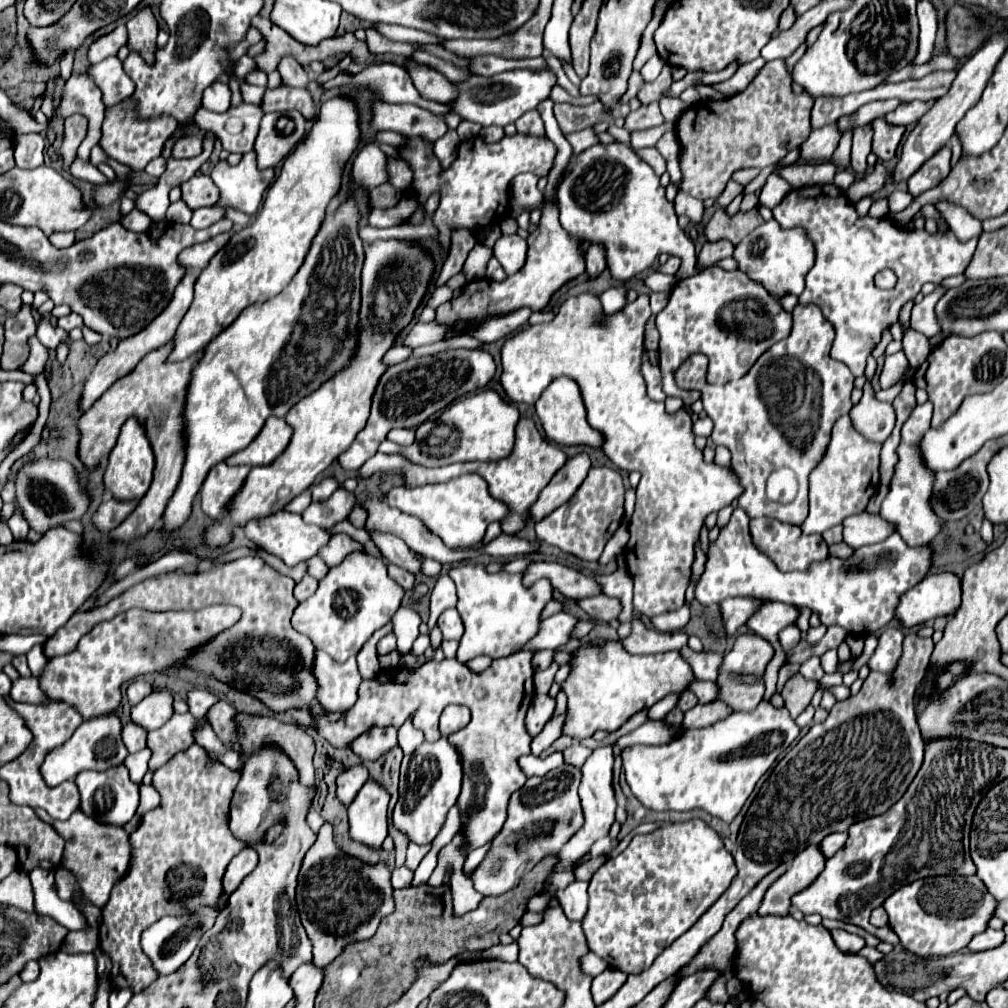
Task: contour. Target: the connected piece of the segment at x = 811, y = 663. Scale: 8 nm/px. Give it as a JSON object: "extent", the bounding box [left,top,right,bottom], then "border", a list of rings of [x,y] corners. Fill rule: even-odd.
{"extent":[799,657,825,681],"border":[[[811,657],[811,659],[807,659],[807,661],[801,665],[799,671],[805,673],[805,677],[807,677],[807,679],[813,679],[813,681],[819,681],[819,679],[825,675],[819,657]]]}

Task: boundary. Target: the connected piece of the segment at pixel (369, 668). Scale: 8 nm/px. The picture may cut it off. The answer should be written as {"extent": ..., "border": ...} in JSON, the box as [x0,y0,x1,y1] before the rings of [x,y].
{"extent":[356,622,391,679],"border":[[[389,622],[384,627],[377,630],[356,655],[357,664],[359,665],[359,673],[361,673],[363,679],[371,679],[371,677],[375,677],[375,675],[381,671],[379,661],[377,661],[376,646],[379,639],[391,631],[391,622]]]}

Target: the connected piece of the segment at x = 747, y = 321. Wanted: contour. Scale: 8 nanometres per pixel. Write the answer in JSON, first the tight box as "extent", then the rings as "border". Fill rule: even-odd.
{"extent":[657,265,791,405],"border":[[[713,265],[707,271],[699,271],[699,275],[681,279],[673,287],[669,303],[657,313],[657,329],[661,333],[659,369],[663,375],[663,391],[667,397],[679,397],[685,405],[693,405],[701,393],[683,391],[673,381],[673,373],[689,355],[705,353],[709,357],[707,383],[739,379],[763,351],[789,335],[791,313],[743,271],[725,271]]]}

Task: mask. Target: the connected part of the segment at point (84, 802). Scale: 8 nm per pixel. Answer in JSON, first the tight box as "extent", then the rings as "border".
{"extent":[77,765,139,825],"border":[[[125,765],[113,767],[109,771],[83,771],[77,775],[77,787],[81,793],[81,811],[87,817],[99,819],[105,825],[125,825],[133,819],[139,807],[139,785],[129,779]]]}

